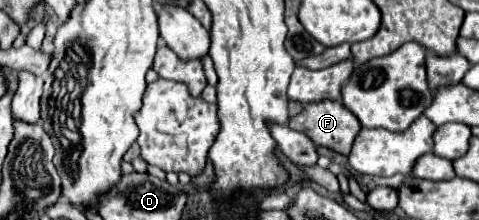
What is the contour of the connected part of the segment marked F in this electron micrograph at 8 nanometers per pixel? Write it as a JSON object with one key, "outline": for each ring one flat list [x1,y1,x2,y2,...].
{"outline":[[340,101,308,103,300,115,292,117,288,127,308,135,316,145,328,147,340,155,348,155,354,137,362,129,360,121,342,107]]}

